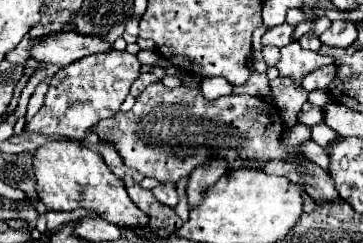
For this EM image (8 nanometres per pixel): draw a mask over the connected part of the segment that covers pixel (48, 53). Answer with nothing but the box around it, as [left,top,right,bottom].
[32,32,112,68]

